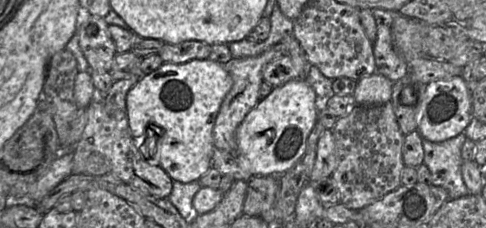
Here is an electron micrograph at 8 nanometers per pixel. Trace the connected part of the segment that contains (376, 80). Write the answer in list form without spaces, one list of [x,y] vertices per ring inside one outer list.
[[[375,72],[357,81],[354,91],[356,105],[376,105],[391,101],[394,83]]]

